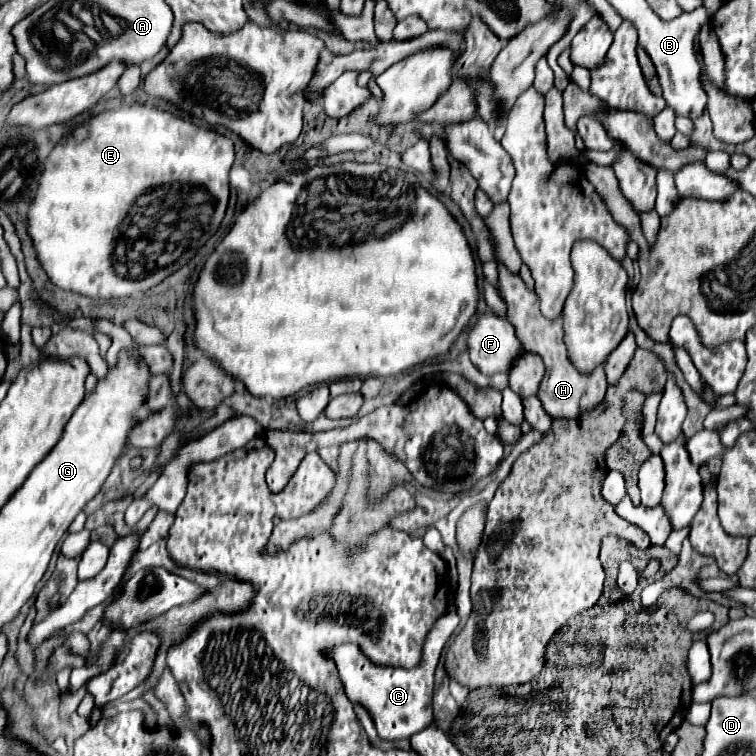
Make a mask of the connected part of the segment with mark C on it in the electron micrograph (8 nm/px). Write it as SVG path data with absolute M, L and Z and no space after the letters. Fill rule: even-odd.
M451 605L447 613L433 625L433 631L429 631L429 639L425 641L425 663L421 663L421 667L417 669L377 667L369 663L365 655L361 655L361 649L357 645L341 645L333 649L331 655L337 663L347 697L369 711L381 739L387 739L387 741L409 739L411 735L427 729L433 723L431 705L433 705L435 669L439 663L441 651L445 643L449 641L449 637L453 635L453 631L457 629L457 625L459 625L459 615L455 613L455 607Z

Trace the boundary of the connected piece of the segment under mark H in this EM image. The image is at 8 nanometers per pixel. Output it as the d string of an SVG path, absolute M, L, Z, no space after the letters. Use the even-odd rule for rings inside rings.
M499 265L499 285L503 291L503 297L509 305L509 321L513 323L517 337L523 341L523 348L537 355L541 355L547 373L545 379L541 383L541 391L539 391L539 399L545 407L545 411L551 417L565 417L565 419L575 419L579 415L583 415L585 411L591 411L593 407L597 407L607 391L607 381L605 381L605 373L603 367L597 367L597 371L593 371L591 375L581 375L569 361L565 343L563 343L563 331L561 331L561 321L549 321L539 313L539 299L535 295L535 291L529 291L525 287L525 283L521 281L521 277L511 275L503 265Z

